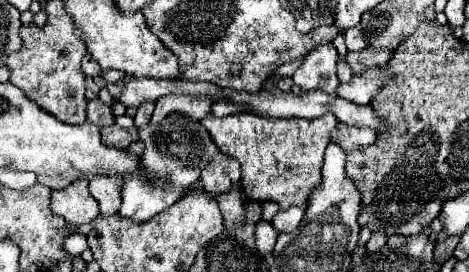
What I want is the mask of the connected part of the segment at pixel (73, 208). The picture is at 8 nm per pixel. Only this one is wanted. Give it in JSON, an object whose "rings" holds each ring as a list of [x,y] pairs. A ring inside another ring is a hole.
{"rings":[[[77,179],[67,189],[51,191],[51,211],[71,225],[93,221],[99,215],[99,205],[91,197],[87,183],[87,179]]]}

